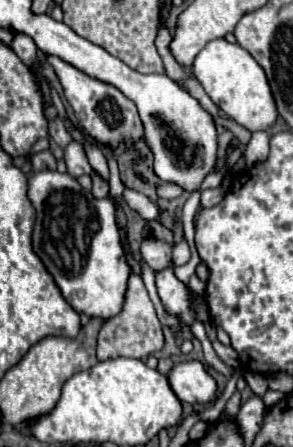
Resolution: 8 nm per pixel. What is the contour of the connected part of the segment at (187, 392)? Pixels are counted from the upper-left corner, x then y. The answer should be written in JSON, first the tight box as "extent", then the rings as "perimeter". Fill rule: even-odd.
{"extent":[167,360,217,404],"perimeter":[[[197,360],[179,362],[167,374],[169,386],[181,402],[209,404],[215,398],[217,384]]]}

